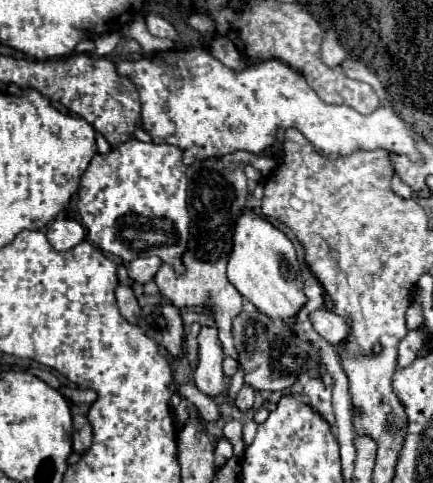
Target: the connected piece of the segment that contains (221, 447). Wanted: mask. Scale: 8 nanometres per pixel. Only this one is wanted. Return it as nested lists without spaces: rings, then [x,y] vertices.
[[[220,438],[216,446],[216,466],[220,466],[220,462],[226,462],[228,458],[232,458],[232,444],[226,438]]]

